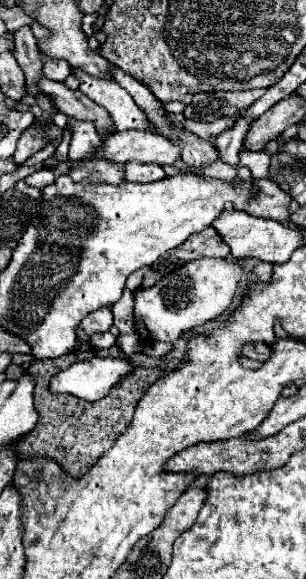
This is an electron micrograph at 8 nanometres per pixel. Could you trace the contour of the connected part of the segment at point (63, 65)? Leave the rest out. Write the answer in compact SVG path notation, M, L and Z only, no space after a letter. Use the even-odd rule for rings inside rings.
M42 55L42 59L44 59L44 77L46 79L62 83L72 73L72 67L66 61L56 61L56 59L46 57L46 55Z

